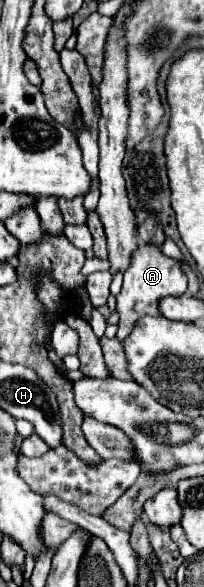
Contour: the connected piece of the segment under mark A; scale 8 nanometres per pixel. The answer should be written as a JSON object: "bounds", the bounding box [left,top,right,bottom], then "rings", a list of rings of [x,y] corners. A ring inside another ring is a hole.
{"bounds":[117,245,187,339],"rings":[[[139,245],[135,251],[129,269],[123,275],[123,289],[117,295],[117,313],[119,313],[119,331],[117,339],[127,339],[131,329],[135,327],[135,321],[139,317],[151,315],[151,317],[161,317],[159,313],[159,301],[161,297],[179,297],[187,291],[187,277],[181,271],[179,263],[167,255],[161,253],[159,247],[153,245]]]}

